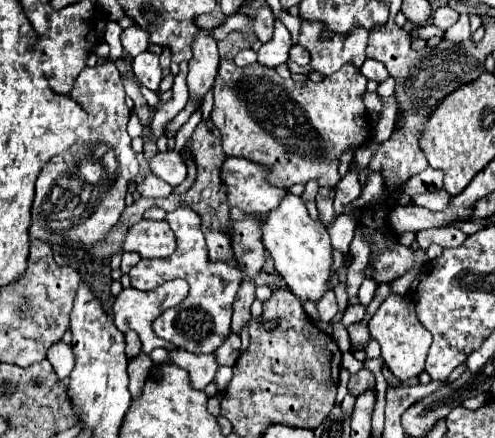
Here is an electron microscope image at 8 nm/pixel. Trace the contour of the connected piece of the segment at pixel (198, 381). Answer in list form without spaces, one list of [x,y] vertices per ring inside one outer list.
[[[183,349],[179,351],[171,351],[171,361],[183,369],[189,371],[191,377],[191,385],[195,389],[205,389],[205,385],[209,385],[215,377],[215,371],[219,367],[217,359],[213,355],[191,355]]]

